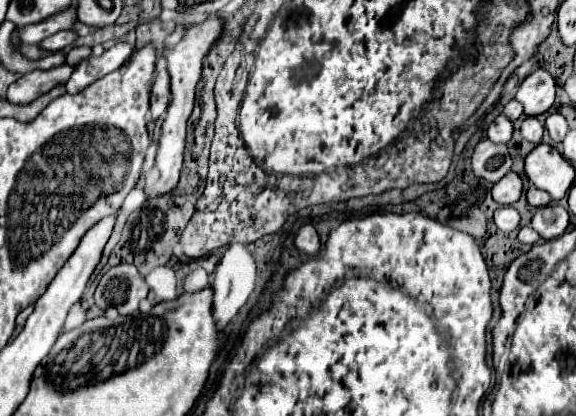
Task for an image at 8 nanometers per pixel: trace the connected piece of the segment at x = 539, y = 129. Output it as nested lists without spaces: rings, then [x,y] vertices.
[[[525,117],[523,123],[521,123],[521,135],[523,139],[531,141],[531,143],[541,143],[541,137],[543,137],[543,131],[545,127],[541,125],[541,121],[537,117]]]

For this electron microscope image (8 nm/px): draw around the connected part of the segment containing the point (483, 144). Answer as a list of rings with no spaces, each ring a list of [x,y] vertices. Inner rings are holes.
[[[483,139],[475,145],[471,155],[471,169],[475,177],[485,179],[489,183],[497,183],[511,171],[511,155],[507,145],[493,143]]]

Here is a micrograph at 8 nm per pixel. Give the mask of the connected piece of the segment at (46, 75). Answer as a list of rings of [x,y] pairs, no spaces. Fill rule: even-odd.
[[[59,65],[59,67],[53,67],[49,71],[33,71],[33,73],[27,73],[23,77],[19,77],[13,85],[9,85],[9,91],[7,91],[7,97],[11,103],[31,103],[35,101],[37,97],[41,97],[43,93],[51,91],[53,87],[65,83],[71,73],[75,71],[75,65]]]

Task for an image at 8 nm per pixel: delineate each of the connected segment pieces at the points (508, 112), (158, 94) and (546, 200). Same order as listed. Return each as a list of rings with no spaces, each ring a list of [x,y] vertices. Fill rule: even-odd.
[[[509,101],[507,105],[505,105],[505,109],[503,109],[503,115],[509,119],[509,121],[517,121],[521,115],[523,115],[523,107],[519,105],[519,101]]]
[[[159,71],[155,77],[155,85],[151,91],[151,119],[159,119],[167,105],[171,101],[171,89],[169,89],[169,73]]]
[[[531,185],[529,191],[527,191],[527,203],[529,203],[531,207],[545,207],[545,205],[551,203],[551,197],[549,197],[545,191],[535,189],[535,187]]]

